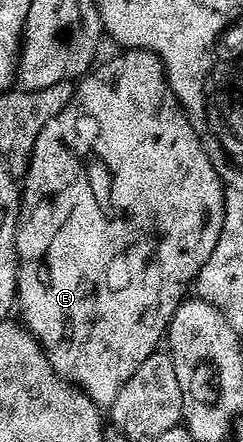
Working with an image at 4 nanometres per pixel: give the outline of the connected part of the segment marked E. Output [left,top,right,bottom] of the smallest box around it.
[16,49,227,409]

